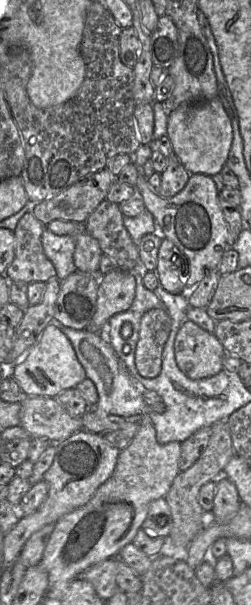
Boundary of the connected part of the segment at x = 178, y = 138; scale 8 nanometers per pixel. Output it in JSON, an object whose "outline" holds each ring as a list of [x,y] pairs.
{"outline":[[[218,98],[185,104],[168,114],[167,134],[174,154],[189,174],[213,176],[226,165],[233,141],[231,120]]]}

